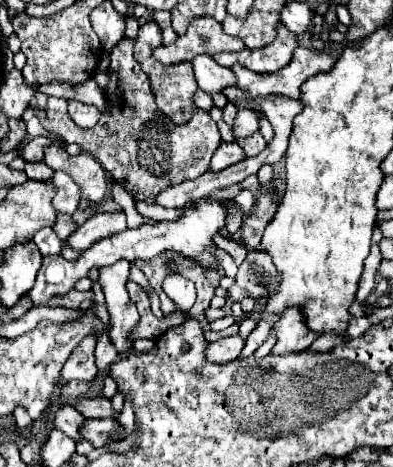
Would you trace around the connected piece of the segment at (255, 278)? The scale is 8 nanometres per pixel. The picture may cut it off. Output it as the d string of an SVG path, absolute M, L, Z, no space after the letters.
M249 251L247 259L239 265L239 273L235 277L233 287L227 291L225 299L229 303L241 301L251 295L255 299L267 297L269 289L277 287L277 269L267 251Z

